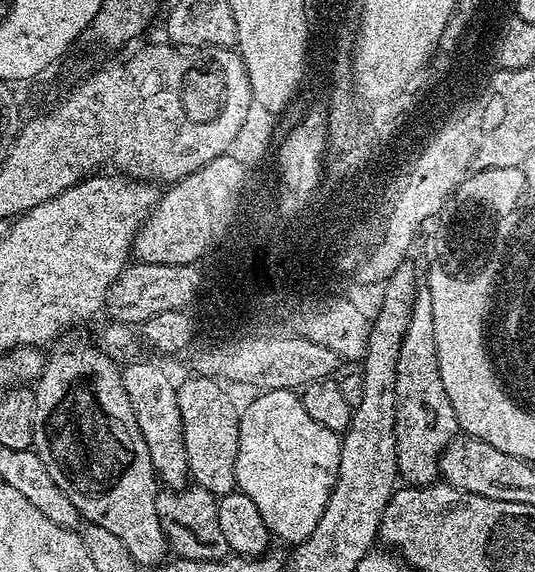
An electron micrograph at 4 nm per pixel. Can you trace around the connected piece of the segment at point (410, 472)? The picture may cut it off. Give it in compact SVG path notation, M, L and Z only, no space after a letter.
M419 291L414 303L414 313L408 322L400 356L396 362L396 442L398 443L398 474L407 485L425 486L439 479L439 460L446 444L459 435L458 419L444 394L444 382L440 382L440 366L436 358L436 334L432 328L432 298L429 291Z

